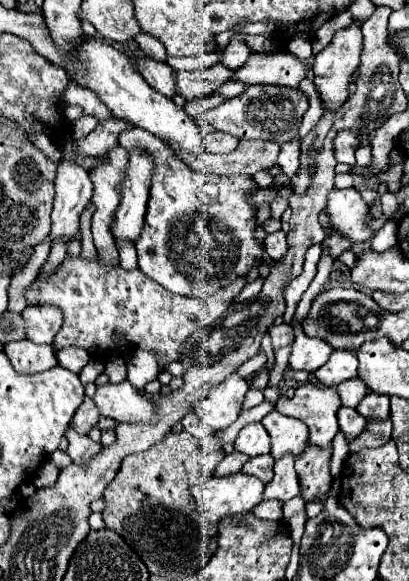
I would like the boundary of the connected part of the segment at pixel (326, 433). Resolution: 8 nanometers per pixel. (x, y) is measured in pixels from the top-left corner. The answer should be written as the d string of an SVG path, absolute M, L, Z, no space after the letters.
M304 383L296 389L296 395L292 399L280 395L276 409L284 415L304 421L310 429L310 443L314 447L328 449L334 435L340 431L336 417L340 405L342 403L336 387L318 387L314 383Z

